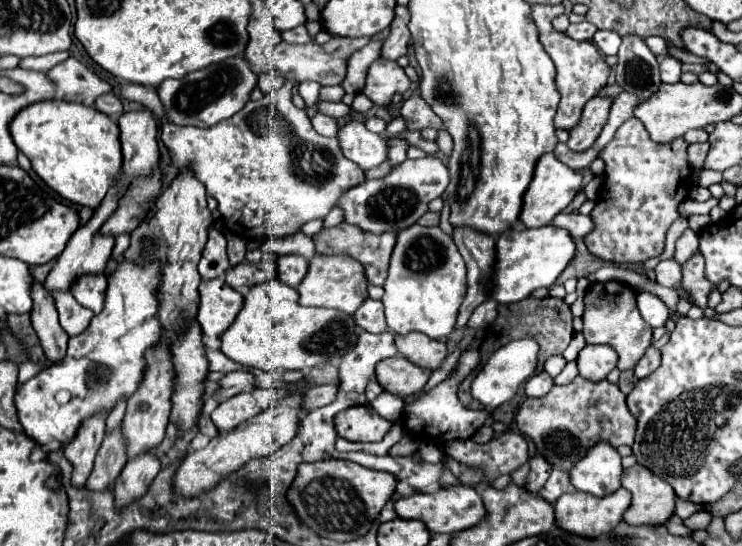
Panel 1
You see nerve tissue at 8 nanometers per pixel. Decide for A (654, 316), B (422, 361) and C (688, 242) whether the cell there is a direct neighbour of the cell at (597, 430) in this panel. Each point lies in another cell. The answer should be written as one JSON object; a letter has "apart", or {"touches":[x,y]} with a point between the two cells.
{"A":"apart","B":"apart","C":"apart"}

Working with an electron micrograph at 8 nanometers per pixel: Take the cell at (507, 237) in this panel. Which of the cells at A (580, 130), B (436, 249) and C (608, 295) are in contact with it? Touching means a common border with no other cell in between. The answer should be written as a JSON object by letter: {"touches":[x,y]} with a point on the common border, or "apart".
{"A":"apart","B":"apart","C":"apart"}

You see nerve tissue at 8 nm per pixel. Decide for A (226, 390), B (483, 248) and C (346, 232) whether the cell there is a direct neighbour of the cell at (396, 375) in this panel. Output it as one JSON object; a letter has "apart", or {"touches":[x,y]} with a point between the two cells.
{"A":"apart","B":"apart","C":"apart"}

